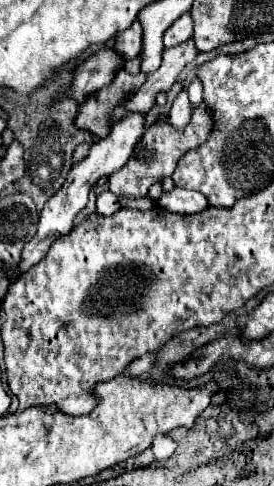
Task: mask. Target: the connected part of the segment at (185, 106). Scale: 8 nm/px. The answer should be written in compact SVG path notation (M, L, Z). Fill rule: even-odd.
M183 89L183 91L177 95L177 99L175 99L175 103L173 103L173 109L171 109L171 113L169 113L169 125L175 127L175 129L185 129L189 117L191 117L191 103L189 103L189 99L187 99L187 91Z

